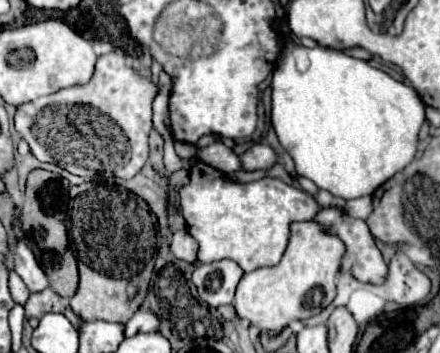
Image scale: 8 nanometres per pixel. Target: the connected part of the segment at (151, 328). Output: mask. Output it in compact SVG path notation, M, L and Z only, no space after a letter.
M141 308L135 312L135 316L125 324L125 336L135 336L137 332L157 332L159 330L159 322L161 318L151 312L149 308Z

